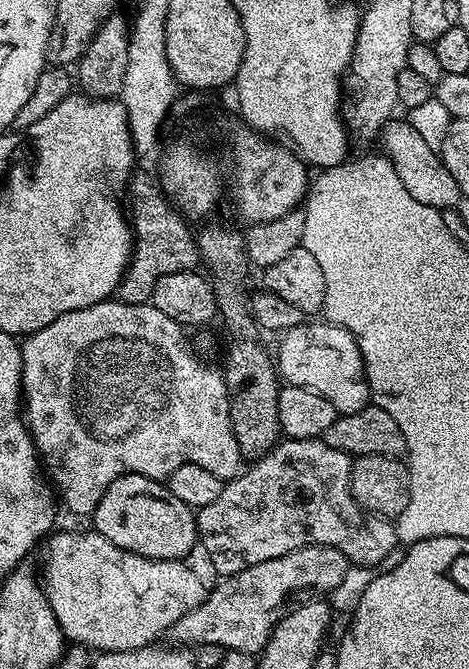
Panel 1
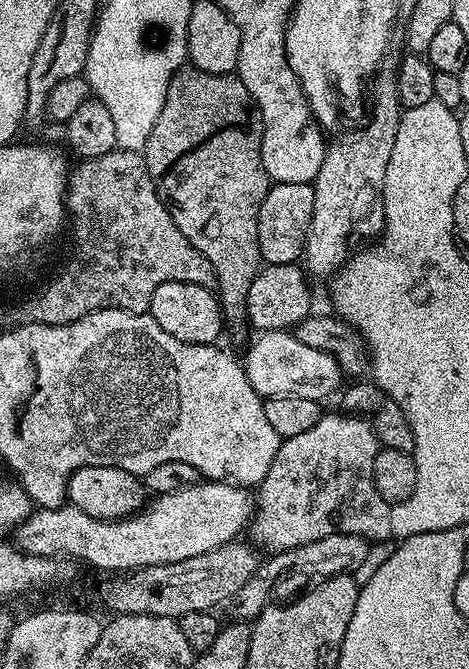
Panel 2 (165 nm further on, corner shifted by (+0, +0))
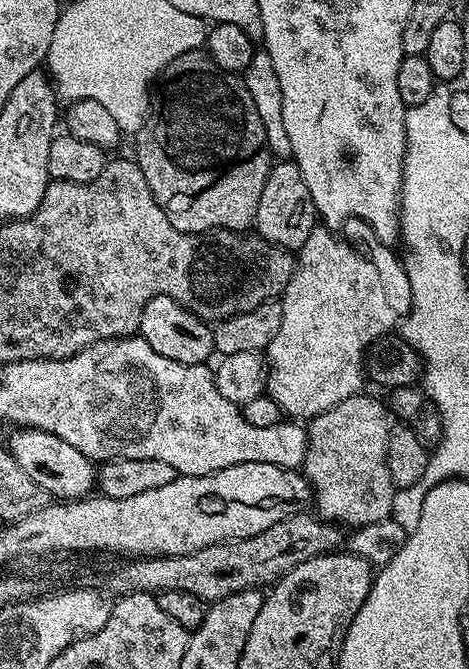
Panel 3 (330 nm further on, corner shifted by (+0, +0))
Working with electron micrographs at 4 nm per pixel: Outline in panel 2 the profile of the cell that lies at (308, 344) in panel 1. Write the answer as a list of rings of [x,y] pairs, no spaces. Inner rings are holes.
[[[291,331],[262,332],[255,337],[248,357],[243,357],[244,372],[252,389],[262,398],[270,396],[297,396],[321,402],[341,387],[342,373],[338,363],[329,352],[314,350],[306,342],[298,342]]]

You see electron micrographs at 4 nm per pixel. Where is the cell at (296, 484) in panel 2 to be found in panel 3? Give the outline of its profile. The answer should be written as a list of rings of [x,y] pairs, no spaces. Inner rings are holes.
[[[357,394],[338,402],[330,410],[311,417],[307,425],[308,449],[304,455],[302,474],[314,489],[314,512],[320,519],[337,526],[348,525],[358,529],[370,522],[382,522],[392,515],[392,503],[396,485],[390,478],[390,466],[386,466],[386,442],[390,427],[390,412],[380,400]]]

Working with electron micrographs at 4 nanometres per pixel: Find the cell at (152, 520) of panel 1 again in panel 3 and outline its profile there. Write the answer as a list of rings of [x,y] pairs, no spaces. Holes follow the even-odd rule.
[[[17,427],[8,436],[6,447],[9,454],[16,459],[18,466],[30,474],[33,482],[49,497],[57,501],[79,500],[91,493],[98,484],[97,465],[82,450],[70,446],[70,442],[62,442],[58,434],[43,432],[37,428]]]

